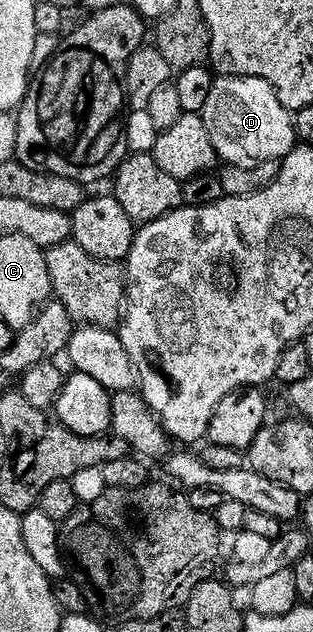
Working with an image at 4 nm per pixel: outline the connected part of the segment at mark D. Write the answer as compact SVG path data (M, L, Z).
M215 77L204 107L204 117L214 135L214 146L223 163L230 164L238 159L254 164L282 160L295 148L296 135L291 111L279 100L273 85L265 77L262 78Z

